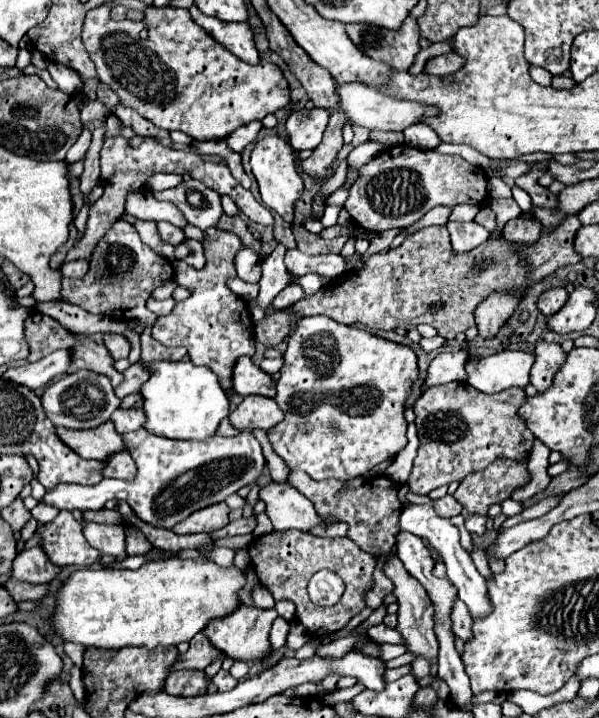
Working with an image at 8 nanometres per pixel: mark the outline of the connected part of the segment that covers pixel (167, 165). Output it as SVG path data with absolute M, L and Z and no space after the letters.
M109 137L101 149L101 179L107 181L107 185L103 187L103 195L101 199L89 209L89 219L85 225L85 235L79 239L79 243L75 245L75 249L71 249L67 253L67 261L75 261L75 259L89 259L95 241L99 241L107 229L115 223L115 219L119 219L125 213L125 195L127 193L137 193L145 189L145 183L151 175L155 173L189 173L193 179L205 183L209 189L221 193L221 195L229 195L235 205L241 209L241 213L245 213L253 223L261 223L261 225L273 225L273 215L269 213L267 207L263 207L259 201L255 201L253 193L243 189L233 175L229 173L227 165L219 165L219 163L209 163L203 161L201 155L197 151L177 151L173 147L163 147L157 139L153 137L143 137L141 145L135 149L129 145L129 141L125 137Z

